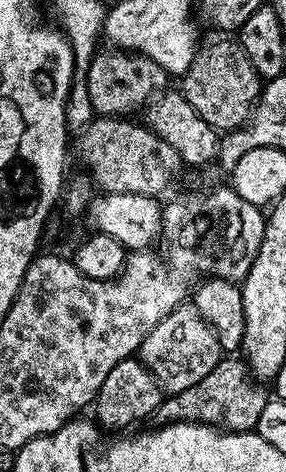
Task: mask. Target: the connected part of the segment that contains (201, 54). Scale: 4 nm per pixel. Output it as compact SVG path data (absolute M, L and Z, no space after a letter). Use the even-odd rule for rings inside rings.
M219 38L196 51L185 77L185 95L189 106L205 118L210 128L226 134L242 128L251 118L251 110L259 99L261 77L253 70L253 62L245 50L231 38ZM231 39L231 40L227 40Z

